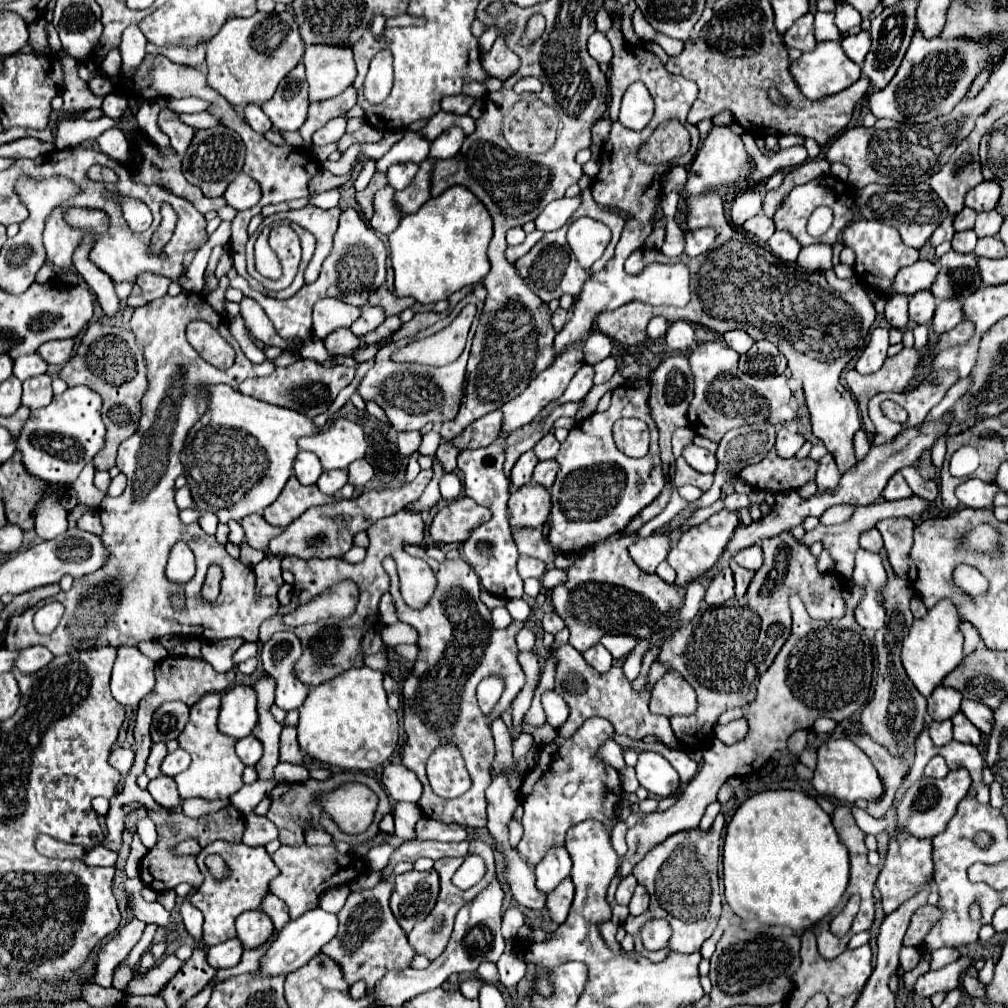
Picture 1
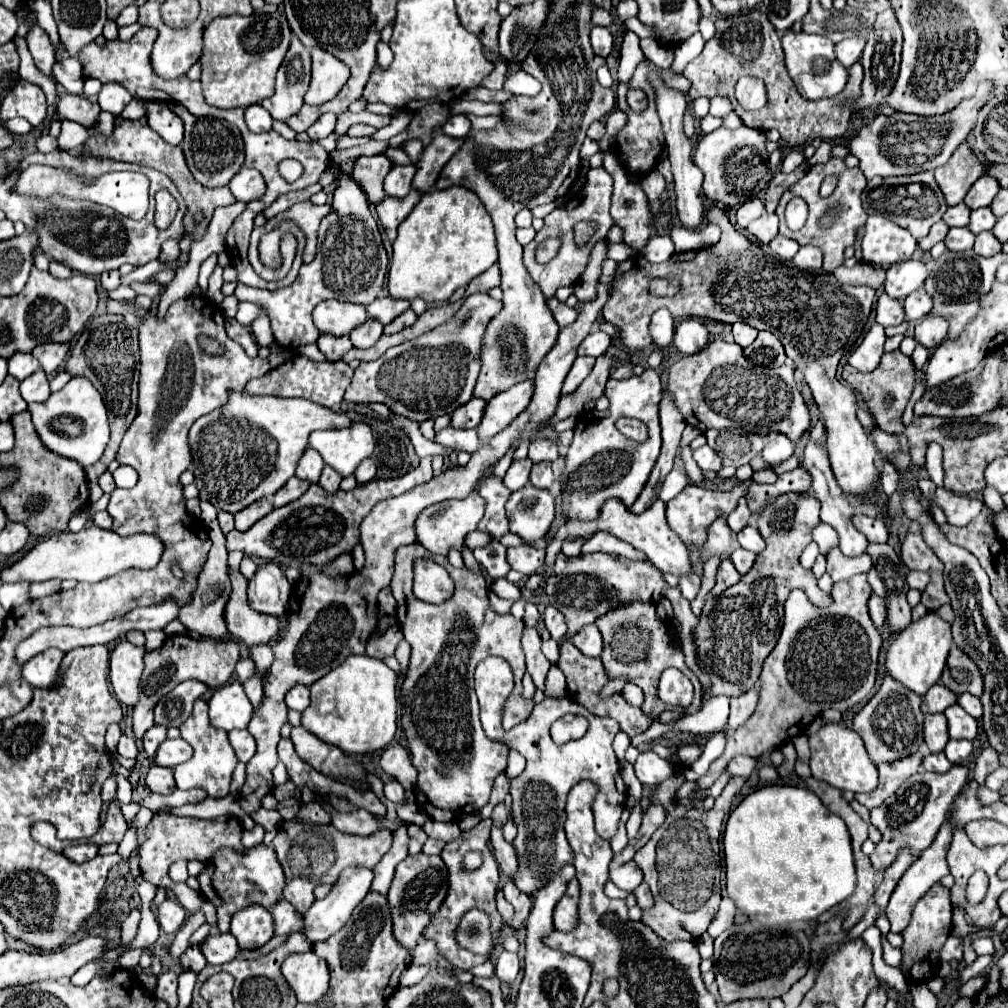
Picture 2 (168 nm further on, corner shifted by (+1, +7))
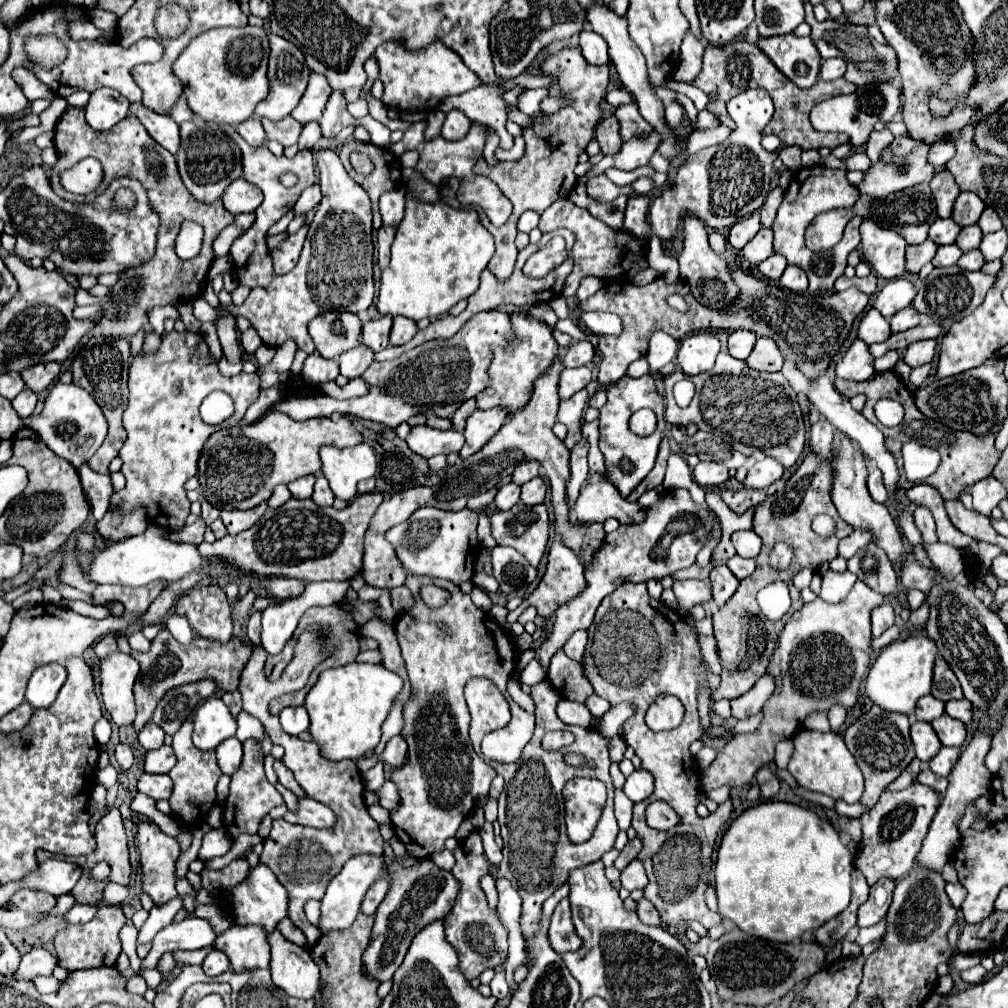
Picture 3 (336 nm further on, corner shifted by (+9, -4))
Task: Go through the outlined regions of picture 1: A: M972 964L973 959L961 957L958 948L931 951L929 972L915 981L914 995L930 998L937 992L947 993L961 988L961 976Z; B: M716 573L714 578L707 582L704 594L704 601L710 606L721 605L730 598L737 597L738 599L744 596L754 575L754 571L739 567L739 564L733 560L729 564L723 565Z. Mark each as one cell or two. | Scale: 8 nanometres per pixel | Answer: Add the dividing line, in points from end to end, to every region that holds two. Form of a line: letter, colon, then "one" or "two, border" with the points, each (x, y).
A: two, border (960, 958), (939, 969), (930, 969)
B: two, border (729, 564), (734, 584), (734, 596)

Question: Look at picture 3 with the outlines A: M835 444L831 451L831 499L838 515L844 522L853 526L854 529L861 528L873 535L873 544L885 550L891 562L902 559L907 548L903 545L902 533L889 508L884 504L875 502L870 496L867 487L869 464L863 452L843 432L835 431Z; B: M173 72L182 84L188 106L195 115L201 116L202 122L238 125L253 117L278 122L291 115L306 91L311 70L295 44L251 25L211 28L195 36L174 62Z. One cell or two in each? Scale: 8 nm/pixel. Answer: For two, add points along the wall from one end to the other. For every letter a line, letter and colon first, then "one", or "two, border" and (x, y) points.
A: one
B: two, border (269, 35), (269, 56), (266, 70), (268, 92), (253, 109), (253, 116)

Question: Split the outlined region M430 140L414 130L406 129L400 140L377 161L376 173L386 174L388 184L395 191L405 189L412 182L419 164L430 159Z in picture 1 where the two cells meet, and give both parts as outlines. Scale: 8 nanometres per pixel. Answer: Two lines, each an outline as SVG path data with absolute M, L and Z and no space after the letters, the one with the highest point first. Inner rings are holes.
M406 129L400 140L377 161L376 173L386 174L389 166L400 162L415 162L421 164L430 159L430 140L414 130Z
M400 162L389 166L386 177L388 184L395 191L405 189L412 182L416 172L418 172L419 164L415 162Z

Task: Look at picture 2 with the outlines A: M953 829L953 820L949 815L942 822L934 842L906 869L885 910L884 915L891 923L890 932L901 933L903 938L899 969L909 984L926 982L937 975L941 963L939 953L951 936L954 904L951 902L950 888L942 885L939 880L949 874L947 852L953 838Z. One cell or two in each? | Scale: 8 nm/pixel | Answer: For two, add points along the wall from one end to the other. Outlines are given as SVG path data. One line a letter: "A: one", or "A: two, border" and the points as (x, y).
A: two, border (938, 882), (936, 881), (913, 905), (909, 921), (901, 932)

